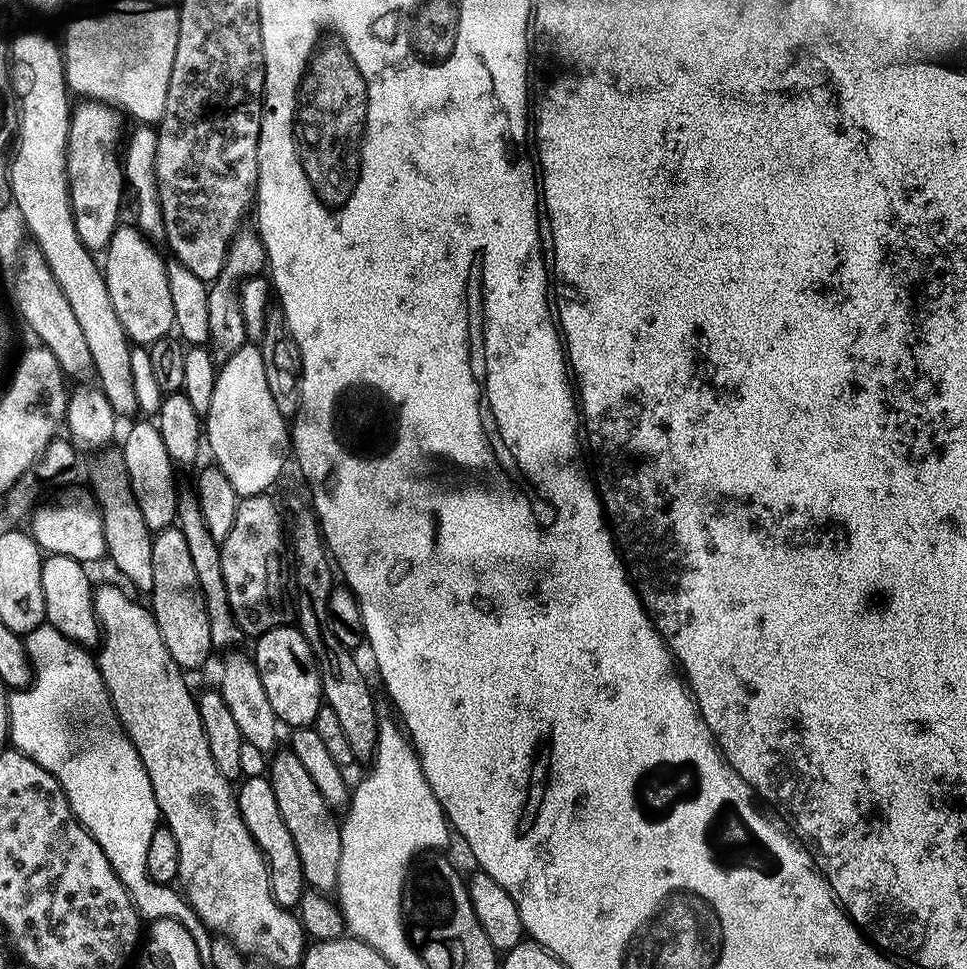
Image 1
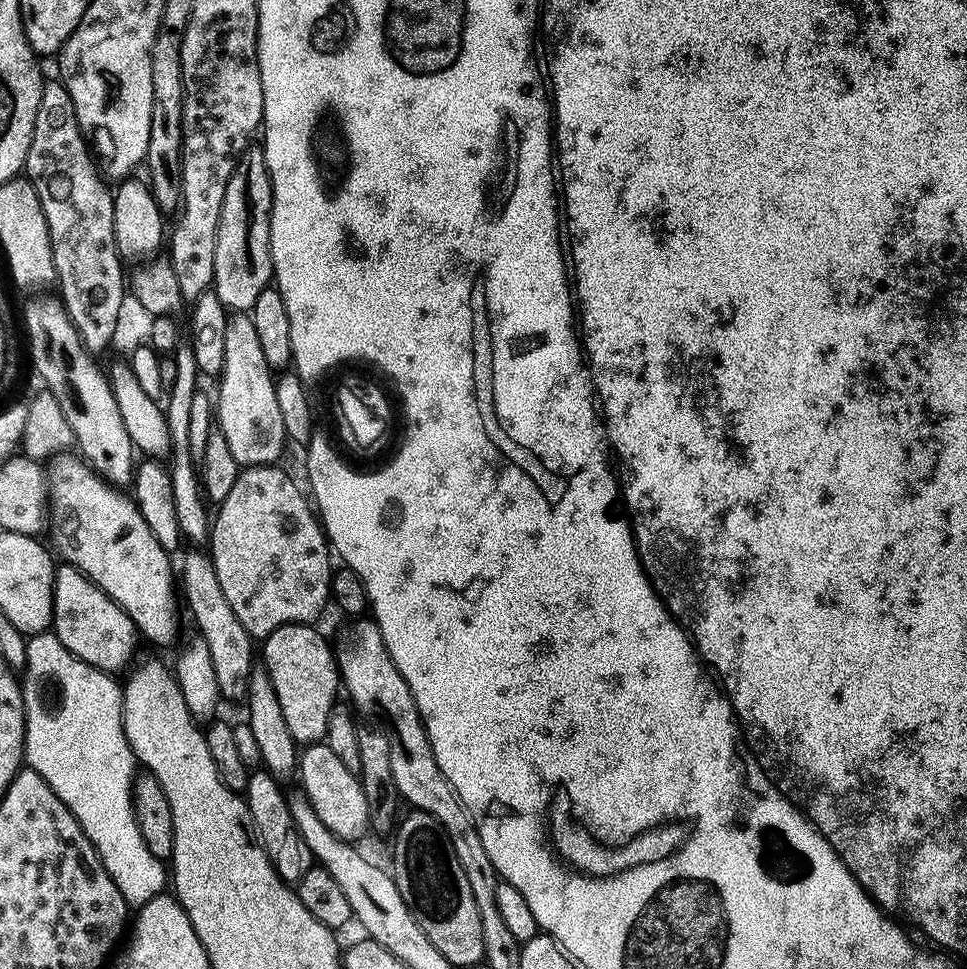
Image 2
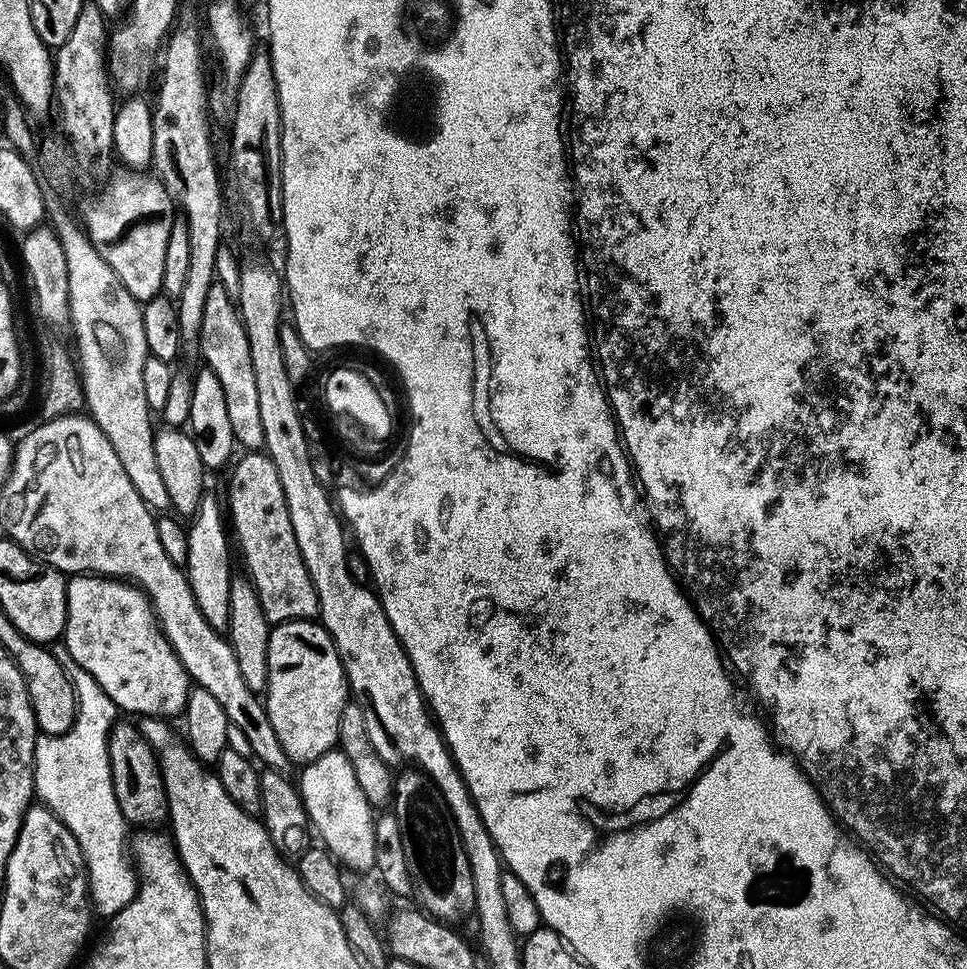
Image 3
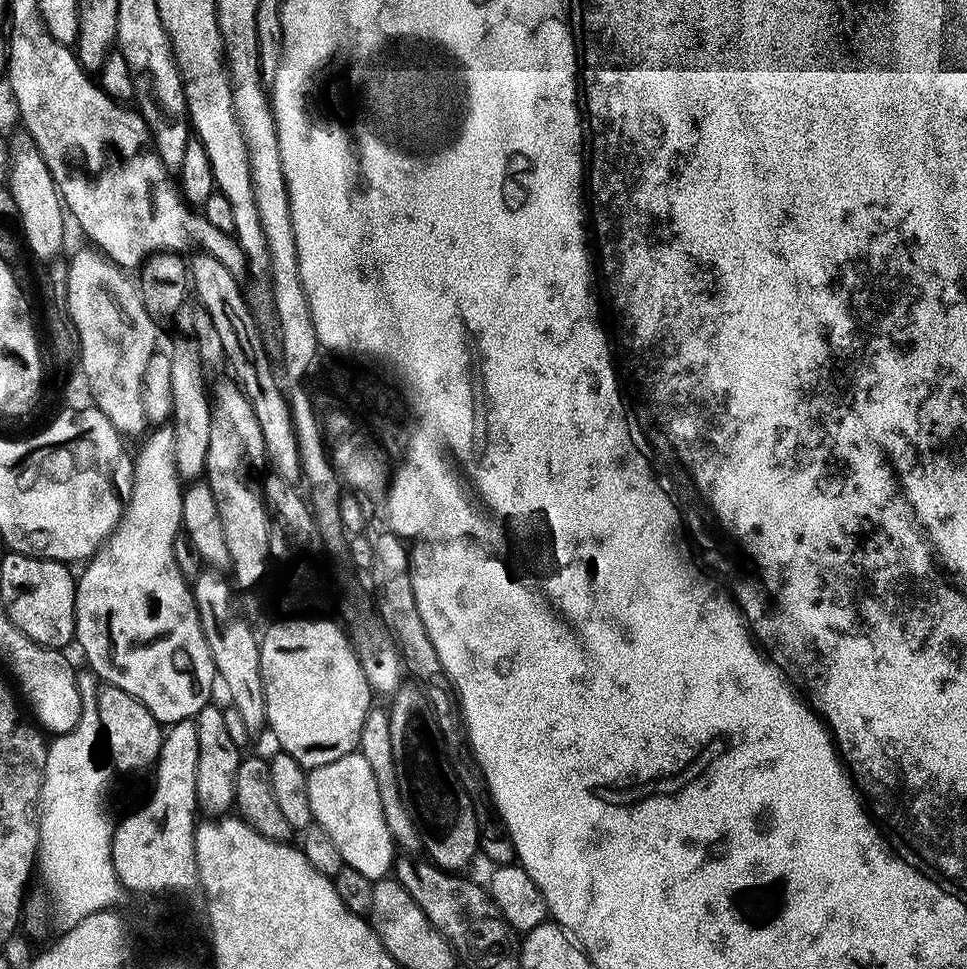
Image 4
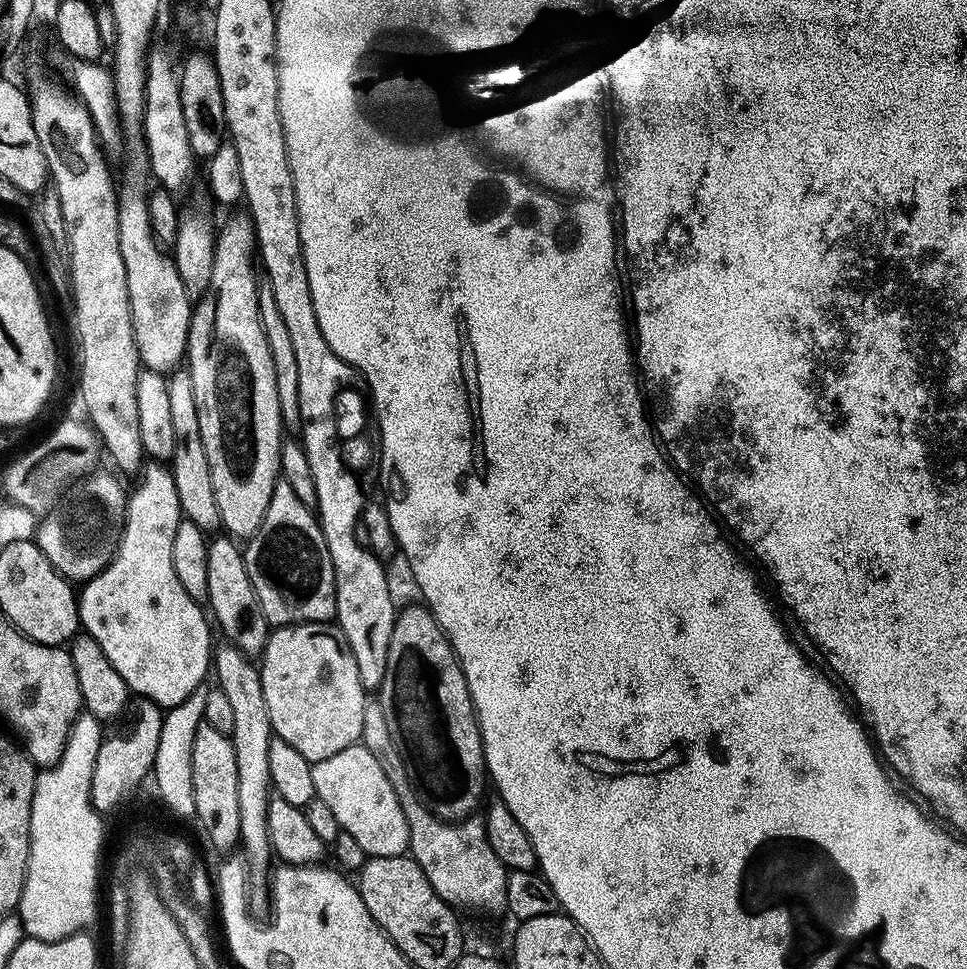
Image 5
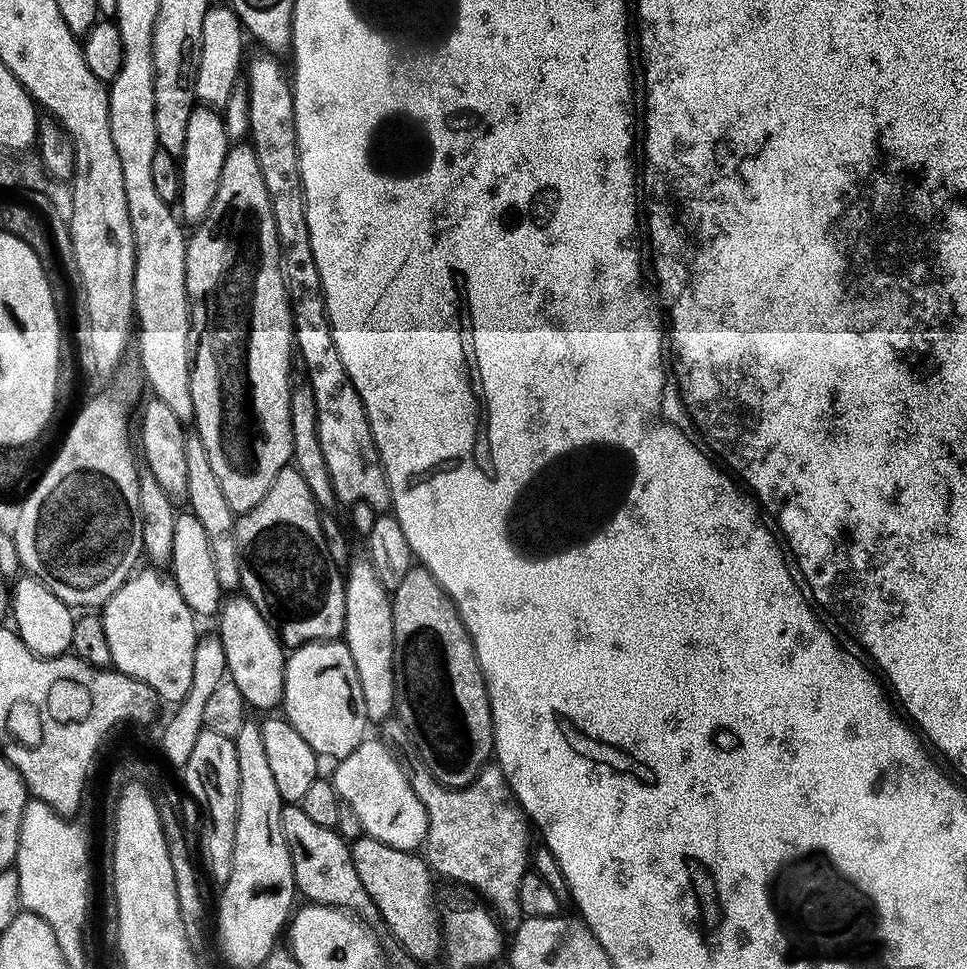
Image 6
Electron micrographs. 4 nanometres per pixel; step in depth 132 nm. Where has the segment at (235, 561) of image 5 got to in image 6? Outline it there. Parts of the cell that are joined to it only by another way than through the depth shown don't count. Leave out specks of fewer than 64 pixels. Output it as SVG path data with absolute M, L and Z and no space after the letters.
M232 594L232 596L223 601L218 613L218 621L220 620L220 629L218 635L222 642L222 650L226 654L226 673L227 679L232 681L234 686L241 691L245 705L249 709L252 708L272 708L268 710L276 710L281 707L284 698L284 662L286 659L286 648L282 643L279 635L274 631L273 625L266 618L262 618L262 614L258 610L258 606L254 606L254 602L250 602L250 598L243 594Z

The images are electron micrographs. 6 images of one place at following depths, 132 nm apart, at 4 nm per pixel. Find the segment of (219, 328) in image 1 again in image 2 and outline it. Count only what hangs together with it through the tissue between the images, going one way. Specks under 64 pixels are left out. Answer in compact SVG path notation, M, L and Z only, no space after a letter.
M263 159L239 161L228 180L214 246L212 283L216 297L228 310L252 310L256 299L274 280L270 250L272 177Z

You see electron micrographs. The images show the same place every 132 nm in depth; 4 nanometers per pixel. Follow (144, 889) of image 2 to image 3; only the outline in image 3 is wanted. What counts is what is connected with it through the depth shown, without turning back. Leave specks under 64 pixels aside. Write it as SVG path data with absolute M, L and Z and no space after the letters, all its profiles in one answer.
M53 643L50 651L56 655L58 662L66 670L72 687L76 689L76 720L72 723L71 730L61 736L37 735L34 792L39 803L45 804L67 826L70 834L78 838L78 846L82 846L82 854L88 867L88 895L92 898L95 911L99 915L101 912L104 918L111 918L118 914L118 910L125 908L138 891L138 872L130 859L130 828L124 822L122 810L118 810L118 798L114 798L108 757L108 738L113 724L117 723L118 709L106 690L102 690L102 686L98 686L98 682L94 682L94 678L86 674L86 670L82 670L82 666L74 662L74 658L70 658L68 647L64 643Z

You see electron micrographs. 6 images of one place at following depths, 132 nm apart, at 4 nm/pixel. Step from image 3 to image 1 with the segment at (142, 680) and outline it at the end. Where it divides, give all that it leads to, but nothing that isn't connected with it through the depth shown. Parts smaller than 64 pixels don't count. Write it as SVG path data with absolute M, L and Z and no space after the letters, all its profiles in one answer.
M69 556L43 557L42 598L46 602L44 619L63 636L89 650L95 649L102 640L102 629L96 622L96 611L92 601L94 584L88 581L85 565Z

